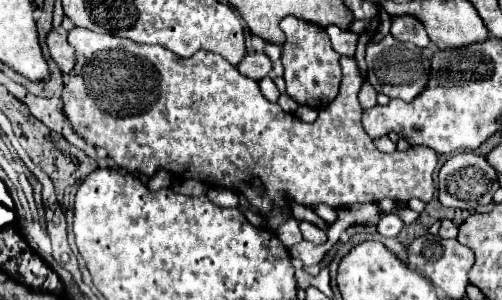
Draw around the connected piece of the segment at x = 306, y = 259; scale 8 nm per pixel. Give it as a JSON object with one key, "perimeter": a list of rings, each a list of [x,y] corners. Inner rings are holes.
{"perimeter":[[[302,240],[302,242],[298,242],[298,244],[294,244],[294,246],[290,248],[290,254],[292,254],[294,258],[300,258],[300,260],[304,262],[304,266],[312,266],[312,264],[318,264],[330,248],[332,248],[330,242],[326,242],[326,244],[322,244],[322,246],[316,246],[316,244],[312,244],[312,242]]]}

